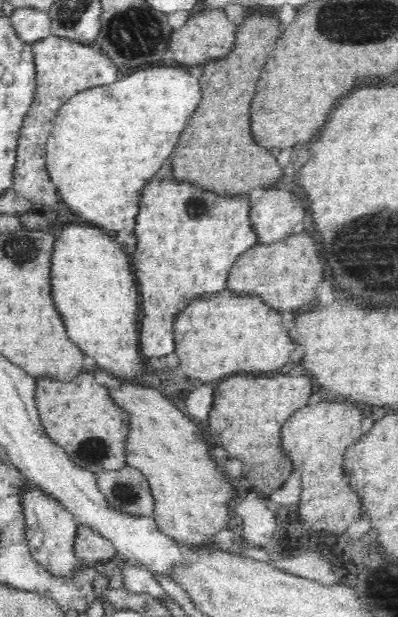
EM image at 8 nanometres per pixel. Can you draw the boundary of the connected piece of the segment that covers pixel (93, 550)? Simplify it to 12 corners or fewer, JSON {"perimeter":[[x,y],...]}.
{"perimeter":[[78,525],[76,555],[85,561],[115,561],[118,553],[104,536]]}

